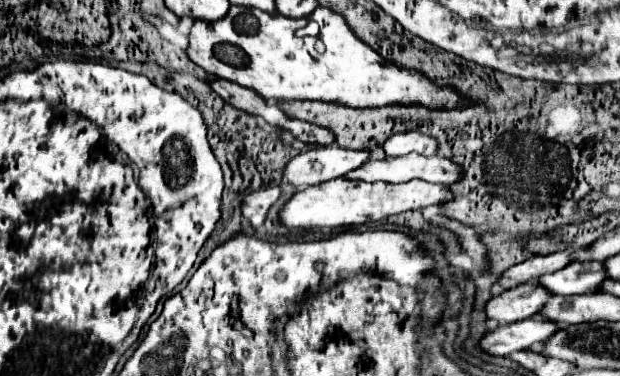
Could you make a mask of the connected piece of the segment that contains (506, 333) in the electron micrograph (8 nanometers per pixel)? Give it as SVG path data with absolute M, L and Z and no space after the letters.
M530 317L510 325L498 325L494 331L488 331L478 341L478 347L488 355L504 357L514 351L524 351L542 343L542 339L546 339L546 335L550 335L550 331L556 329L558 325L550 323L548 319Z

